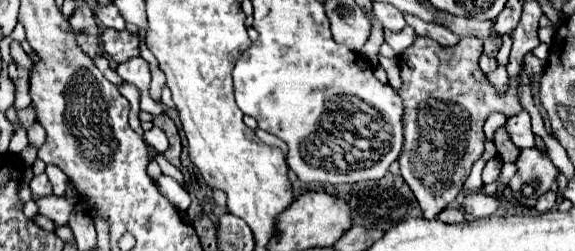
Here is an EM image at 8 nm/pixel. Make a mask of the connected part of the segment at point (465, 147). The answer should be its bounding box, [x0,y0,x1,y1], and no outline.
[398,37,522,219]

